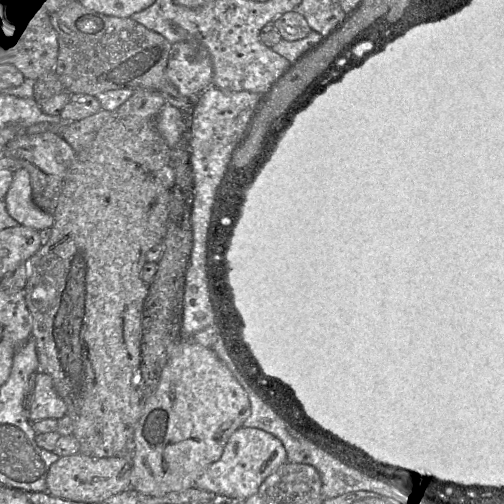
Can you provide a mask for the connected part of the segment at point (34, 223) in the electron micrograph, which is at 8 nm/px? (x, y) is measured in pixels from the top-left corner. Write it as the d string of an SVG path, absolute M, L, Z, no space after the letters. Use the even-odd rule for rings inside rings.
M21 167L13 178L4 201L8 214L20 225L37 231L52 228L53 215L41 210L32 200L32 189L28 171Z

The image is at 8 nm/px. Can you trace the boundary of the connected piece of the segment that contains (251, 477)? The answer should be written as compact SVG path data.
M241 427L229 438L220 459L197 478L194 488L214 494L219 501L245 501L285 463L286 451L280 440L260 429Z

